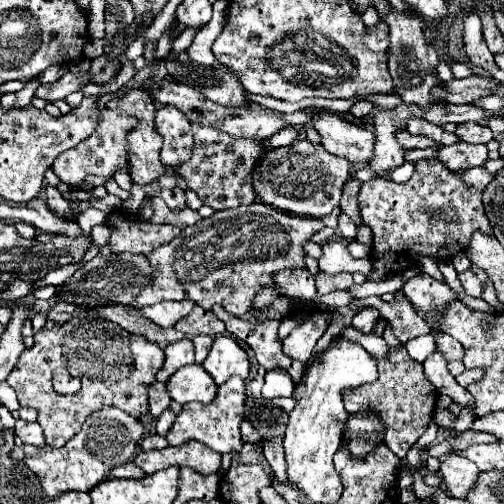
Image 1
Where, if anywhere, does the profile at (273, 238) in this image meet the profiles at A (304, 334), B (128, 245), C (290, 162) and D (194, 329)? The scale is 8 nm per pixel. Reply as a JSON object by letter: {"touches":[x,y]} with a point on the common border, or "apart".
{"A":"apart","B":{"touches":[165,243]},"C":{"touches":[288,212]},"D":{"touches":[203,308]}}

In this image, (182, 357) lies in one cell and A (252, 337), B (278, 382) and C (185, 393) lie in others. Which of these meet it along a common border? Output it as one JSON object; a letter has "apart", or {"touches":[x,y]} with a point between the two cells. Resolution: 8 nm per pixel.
{"A":"apart","B":"apart","C":{"touches":[177,370]}}

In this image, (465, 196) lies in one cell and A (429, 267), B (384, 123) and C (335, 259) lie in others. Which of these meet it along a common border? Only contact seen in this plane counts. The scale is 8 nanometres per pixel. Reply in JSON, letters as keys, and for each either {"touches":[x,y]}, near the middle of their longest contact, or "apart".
{"A":{"touches":[425,255]},"B":{"touches":[383,178]},"C":{"touches":[373,266]}}

